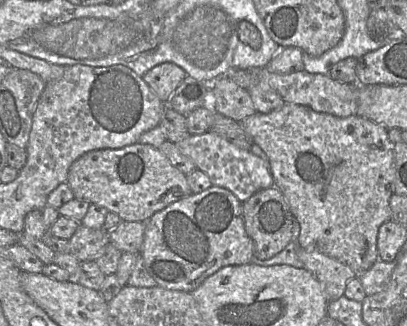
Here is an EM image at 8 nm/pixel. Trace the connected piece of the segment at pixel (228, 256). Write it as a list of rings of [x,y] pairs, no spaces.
[[[212,185],[151,216],[145,222],[143,245],[138,255],[157,285],[169,290],[193,292],[221,268],[251,263],[255,257],[254,243],[245,230],[242,206],[232,192]]]

